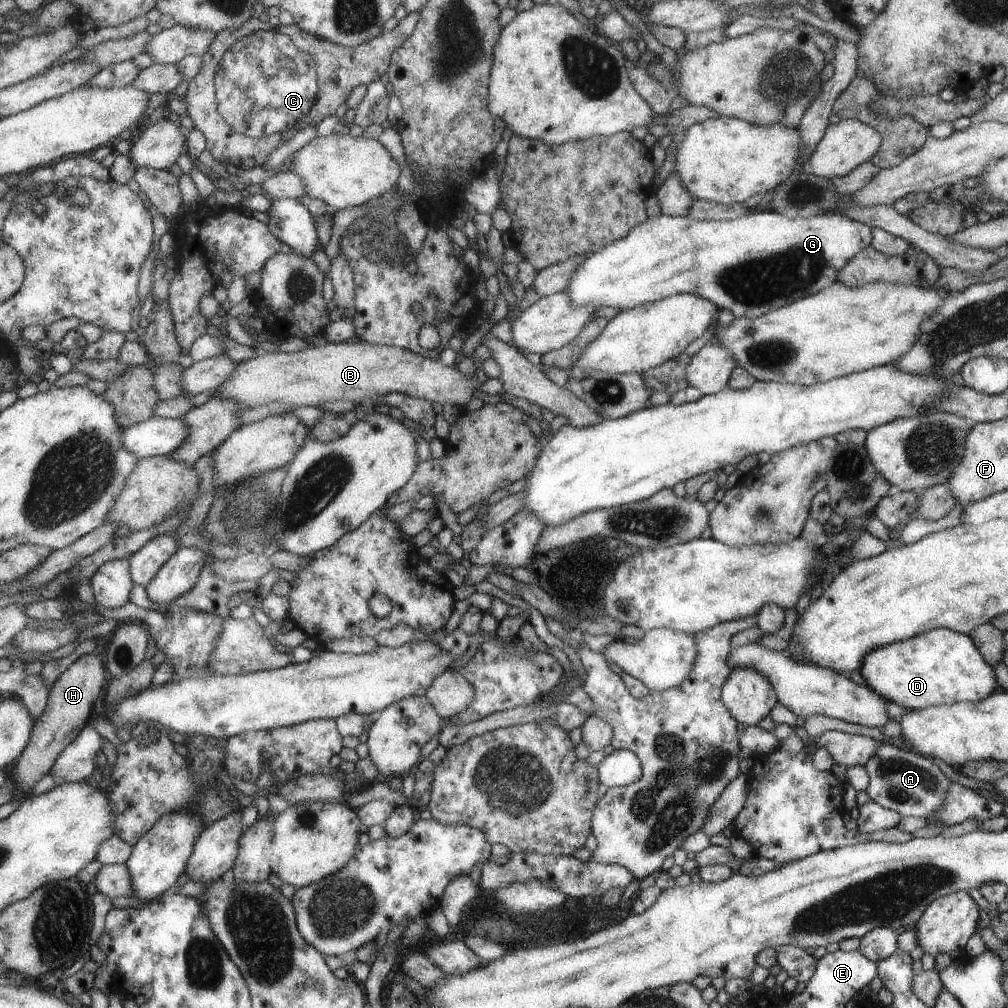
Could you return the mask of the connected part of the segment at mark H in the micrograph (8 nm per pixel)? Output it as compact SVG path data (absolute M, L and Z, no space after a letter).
M89 654L77 660L67 672L51 687L49 704L45 712L36 720L32 730L32 739L25 752L18 758L13 778L19 784L16 794L27 796L49 773L60 758L62 752L81 734L89 725L94 715L95 702L99 700L107 676L105 676L106 661L97 654Z

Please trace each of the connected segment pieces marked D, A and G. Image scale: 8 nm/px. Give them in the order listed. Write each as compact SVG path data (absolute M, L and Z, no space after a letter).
M943 627L873 648L864 656L858 672L867 688L905 710L977 702L991 695L997 686L993 668L981 656L972 637Z
M880 743L879 748L869 756L865 770L868 772L866 792L871 801L883 808L897 812L900 817L924 818L929 824L935 822L935 812L943 806L943 796L950 780L931 762L909 748Z
M757 212L756 214L748 214L737 217L733 220L693 220L683 217L673 217L667 215L659 215L644 220L643 223L632 227L623 238L615 239L613 242L606 244L594 253L588 253L585 262L581 266L577 266L577 270L573 272L565 292L569 292L569 300L576 306L591 306L596 312L616 313L625 309L636 307L643 303L652 303L659 299L664 299L666 296L671 296L679 293L691 293L705 300L710 300L718 310L725 308L733 314L735 318L757 318L764 315L766 312L772 311L774 308L792 303L794 300L815 294L823 291L830 284L836 281L836 275L840 270L847 266L849 260L855 258L860 251L867 248L872 243L872 228L868 225L849 220L847 216L841 215L819 215L810 216L809 218L789 218L781 216L777 212Z

